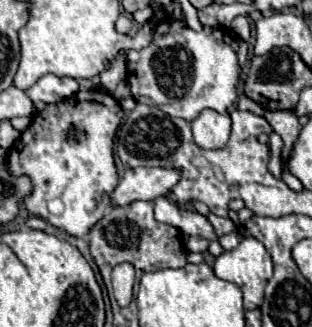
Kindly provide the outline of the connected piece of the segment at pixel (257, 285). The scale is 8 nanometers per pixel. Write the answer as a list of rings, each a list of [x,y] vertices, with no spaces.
[[[244,237],[236,249],[216,257],[214,273],[242,289],[244,309],[258,309],[264,299],[264,287],[272,277],[272,259],[260,241]]]

